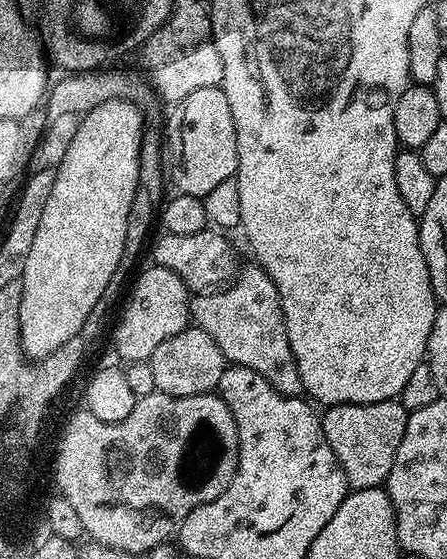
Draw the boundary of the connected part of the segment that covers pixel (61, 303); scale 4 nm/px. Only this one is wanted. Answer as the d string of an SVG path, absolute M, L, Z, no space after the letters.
M111 95L100 106L82 114L69 149L54 169L53 191L49 191L45 211L41 211L41 223L37 223L37 235L33 235L33 247L29 247L29 259L25 259L22 276L20 329L23 351L28 358L45 358L67 341L79 336L82 325L97 307L105 287L121 263L125 243L129 240L133 199L140 192L139 152L145 149L144 126L144 111L142 113L131 101L122 101L116 95Z

